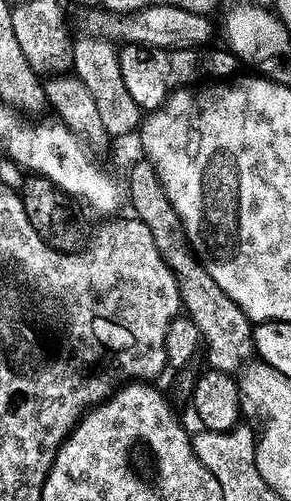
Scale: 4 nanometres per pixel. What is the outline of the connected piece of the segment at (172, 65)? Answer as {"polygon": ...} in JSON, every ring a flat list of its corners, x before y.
{"polygon":[[127,45,120,54,121,74,130,96,137,101,143,113,160,111,181,90,204,81,227,81,241,70,237,56,228,49,175,50]]}

